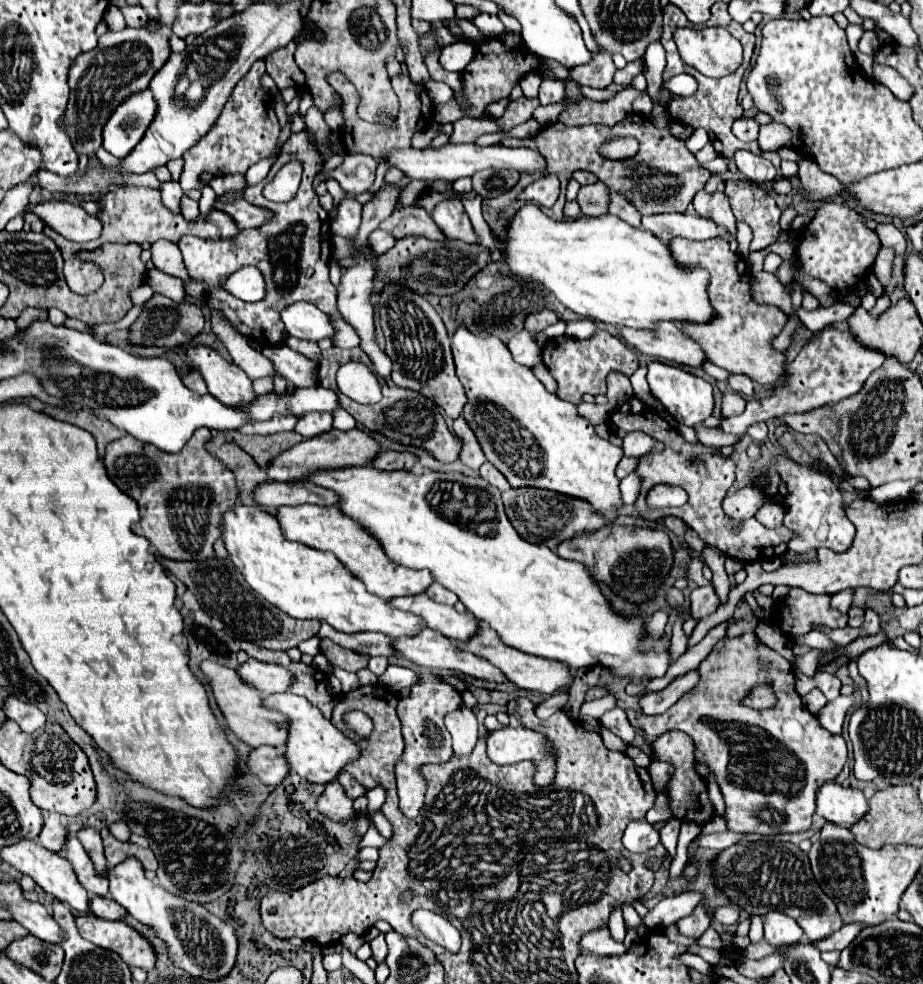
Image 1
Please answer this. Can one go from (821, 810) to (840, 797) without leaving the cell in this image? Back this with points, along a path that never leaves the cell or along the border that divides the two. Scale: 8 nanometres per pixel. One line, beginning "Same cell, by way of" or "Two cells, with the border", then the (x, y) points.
Same cell, by way of (833, 806)

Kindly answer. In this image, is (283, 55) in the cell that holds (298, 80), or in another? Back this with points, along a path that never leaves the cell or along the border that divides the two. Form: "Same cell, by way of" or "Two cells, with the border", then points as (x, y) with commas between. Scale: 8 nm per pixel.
Same cell, by way of (293, 68)

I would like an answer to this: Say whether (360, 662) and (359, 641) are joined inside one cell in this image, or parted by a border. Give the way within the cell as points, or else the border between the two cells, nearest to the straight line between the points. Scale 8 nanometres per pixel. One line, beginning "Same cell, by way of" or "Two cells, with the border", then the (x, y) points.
Two cells, with the border (321, 639), (330, 639), (332, 640), (332, 642), (335, 642), (336, 644), (343, 646), (344, 648), (359, 653), (368, 654), (368, 656), (371, 657)

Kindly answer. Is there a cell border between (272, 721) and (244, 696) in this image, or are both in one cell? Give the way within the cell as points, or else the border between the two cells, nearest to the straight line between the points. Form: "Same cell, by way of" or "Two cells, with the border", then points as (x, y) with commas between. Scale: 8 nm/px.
Same cell, by way of (262, 714)

